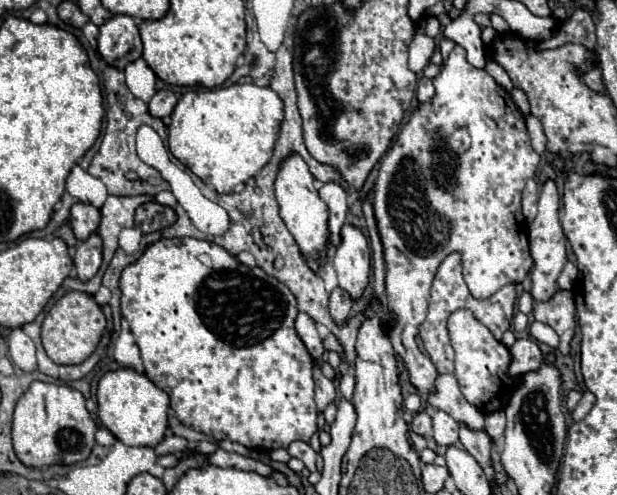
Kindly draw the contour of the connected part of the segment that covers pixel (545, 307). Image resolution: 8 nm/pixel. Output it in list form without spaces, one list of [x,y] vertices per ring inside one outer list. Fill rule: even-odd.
[[[558,290],[550,302],[540,302],[534,306],[534,320],[544,322],[556,330],[560,336],[558,350],[568,356],[570,354],[570,340],[574,336],[576,326],[576,308],[574,296],[568,290]]]

